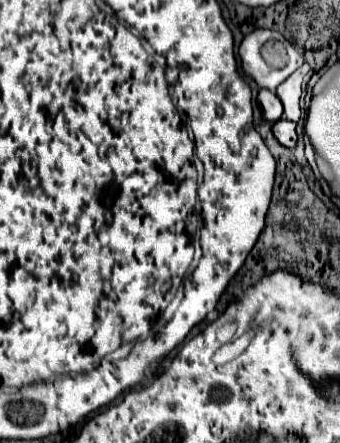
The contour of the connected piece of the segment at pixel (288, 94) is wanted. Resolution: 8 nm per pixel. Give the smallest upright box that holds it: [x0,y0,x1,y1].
[275,63,309,121]

